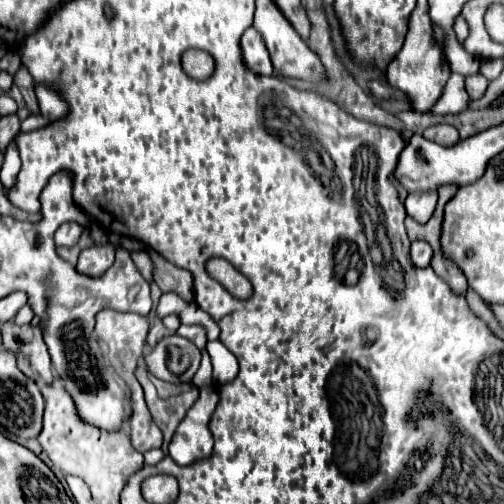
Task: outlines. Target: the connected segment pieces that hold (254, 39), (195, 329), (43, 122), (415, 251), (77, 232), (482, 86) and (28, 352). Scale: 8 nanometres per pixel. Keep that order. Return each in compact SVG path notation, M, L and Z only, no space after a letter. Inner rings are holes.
M249 28L249 30L243 34L241 46L243 46L245 64L247 64L253 72L257 72L257 74L271 76L269 52L267 52L267 46L263 44L263 38L259 36L259 32L255 32L255 28Z
M193 324L193 326L181 326L181 328L177 330L177 334L183 336L183 338L187 338L187 340L191 340L193 344L197 344L199 350L203 350L205 344L207 344L207 332L205 332L205 328L199 326L199 324Z
M33 114L33 116L29 116L25 122L21 122L21 132L31 132L31 130L39 130L39 128L45 128L45 126L49 126L49 124L53 124L49 118L45 118L45 116L41 116L41 114Z
M415 240L415 242L411 244L411 258L413 258L415 266L419 266L419 268L429 266L431 254L433 254L433 250L431 250L431 246L429 246L427 242L423 242L423 240Z
M65 222L55 232L55 244L71 248L71 246L75 246L79 242L81 234L83 234L83 226L79 226L75 222Z
M481 74L465 78L465 88L467 88L467 94L469 94L469 98L471 98L471 100L479 100L479 98L485 94L487 84L489 84L489 82L487 82L487 78L485 78L485 76L481 76Z
M11 320L1 326L1 332L3 332L3 348L17 356L19 370L27 378L35 380L39 386L51 384L53 382L51 358L43 342L41 328L39 326L33 328L31 324L17 326Z

